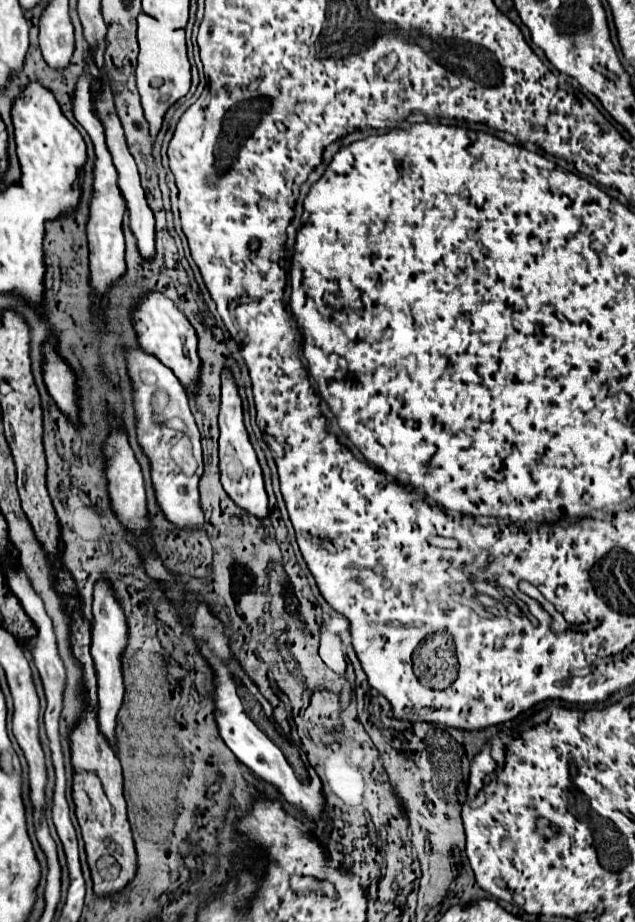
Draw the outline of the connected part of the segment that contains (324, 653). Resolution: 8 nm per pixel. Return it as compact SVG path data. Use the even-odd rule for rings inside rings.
M326 620L320 622L320 658L324 660L324 664L330 670L334 670L338 674L346 672L346 660L344 660L344 652L342 652L342 640L340 640L338 634L330 632Z

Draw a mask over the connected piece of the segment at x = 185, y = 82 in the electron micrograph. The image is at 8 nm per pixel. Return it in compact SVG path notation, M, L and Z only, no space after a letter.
M142 14L138 16L138 68L136 68L136 82L138 92L142 96L142 108L146 114L146 120L150 124L150 136L154 138L162 126L162 118L166 110L182 96L191 86L191 65L186 56L186 40L184 30L170 30L160 26L154 18Z

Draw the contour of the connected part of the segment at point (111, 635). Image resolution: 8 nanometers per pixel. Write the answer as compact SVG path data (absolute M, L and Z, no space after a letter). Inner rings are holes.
M100 580L94 588L94 624L92 624L92 656L94 656L94 666L98 672L98 700L100 700L100 710L98 710L98 722L102 734L108 738L108 742L114 746L114 730L116 730L116 714L122 706L124 698L124 682L122 682L122 650L126 648L128 640L128 626L126 626L126 616L120 606L120 602L114 596L114 590L110 584Z

